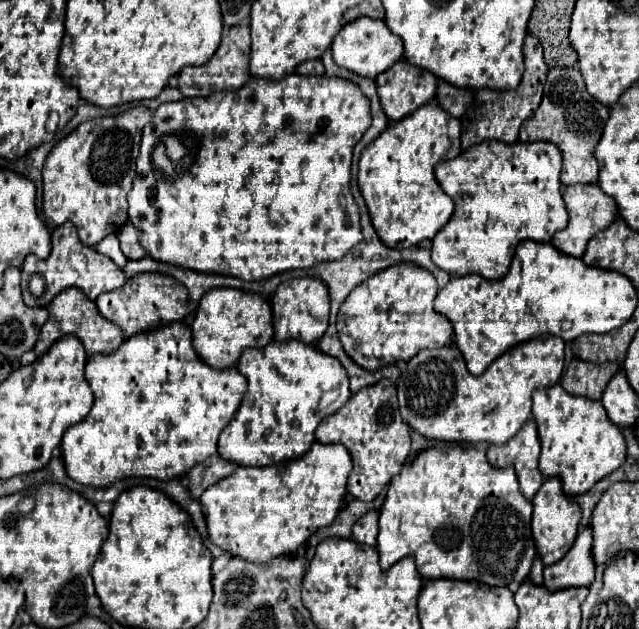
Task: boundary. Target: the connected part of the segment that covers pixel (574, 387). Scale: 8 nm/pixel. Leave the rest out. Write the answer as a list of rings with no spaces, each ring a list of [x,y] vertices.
[[[573,358],[567,372],[561,378],[561,386],[573,396],[585,396],[591,400],[601,400],[603,390],[611,376],[619,370],[617,362],[609,364],[589,364],[585,360]]]

